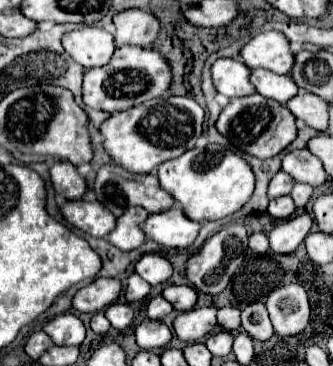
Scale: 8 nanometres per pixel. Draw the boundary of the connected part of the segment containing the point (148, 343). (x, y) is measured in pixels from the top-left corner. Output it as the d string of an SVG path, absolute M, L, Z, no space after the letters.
M145 318L137 324L135 338L137 338L139 348L153 350L153 348L163 348L173 338L173 332L167 328L165 322Z

